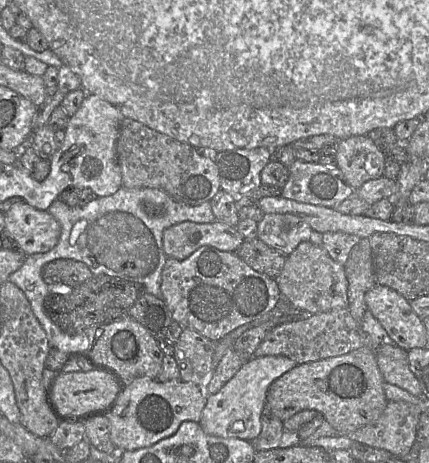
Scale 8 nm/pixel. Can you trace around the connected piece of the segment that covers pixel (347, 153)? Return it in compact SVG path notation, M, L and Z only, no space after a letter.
M367 135L352 136L336 145L336 165L356 191L365 182L384 176L386 155Z

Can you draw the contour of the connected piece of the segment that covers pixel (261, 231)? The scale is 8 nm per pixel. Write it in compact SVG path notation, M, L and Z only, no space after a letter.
M264 214L257 223L257 238L285 256L291 254L300 243L310 241L312 232L307 222L292 214Z

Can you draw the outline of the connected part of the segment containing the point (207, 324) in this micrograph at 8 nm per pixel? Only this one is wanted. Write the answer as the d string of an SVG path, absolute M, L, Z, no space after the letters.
M202 246L184 260L167 258L162 300L173 321L217 342L239 326L271 312L281 297L277 280L247 265L235 252Z

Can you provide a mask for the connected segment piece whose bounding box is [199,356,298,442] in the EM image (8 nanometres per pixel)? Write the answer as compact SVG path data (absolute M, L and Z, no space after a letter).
M286 356L252 357L215 394L206 397L199 425L211 436L253 441L261 432L261 413L269 386L298 364Z

